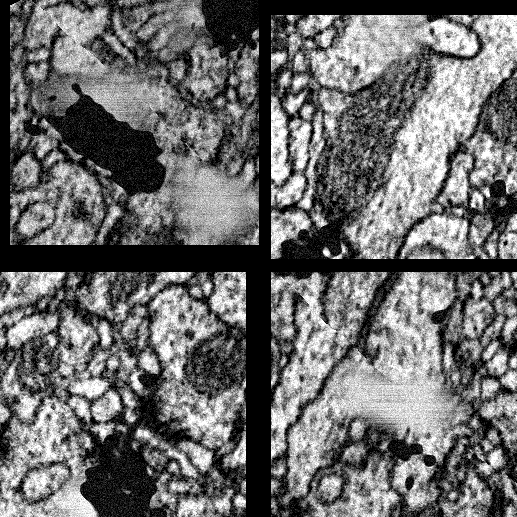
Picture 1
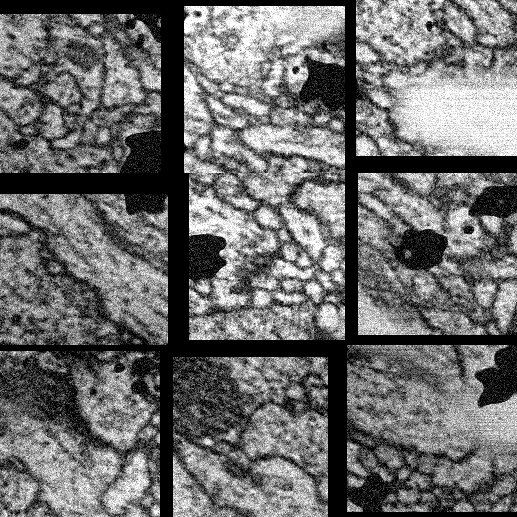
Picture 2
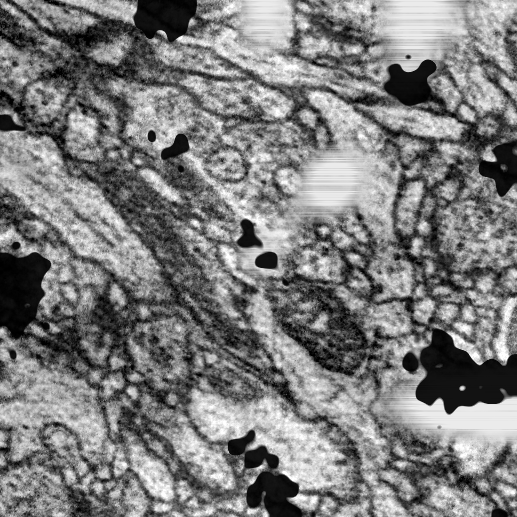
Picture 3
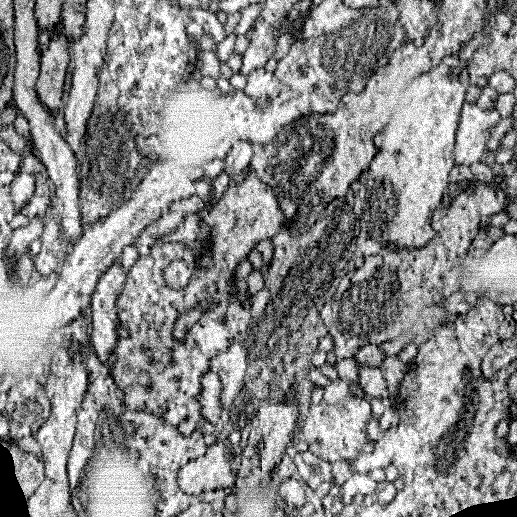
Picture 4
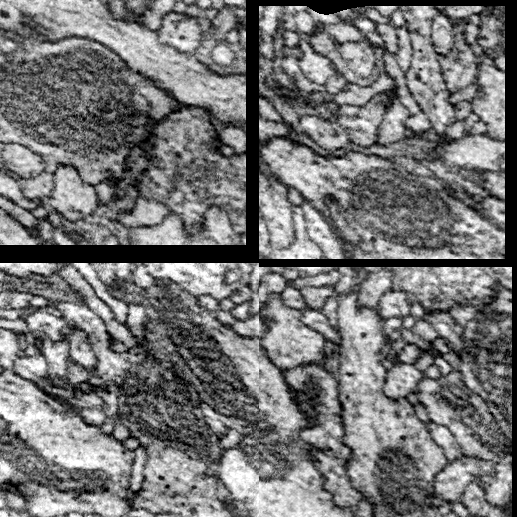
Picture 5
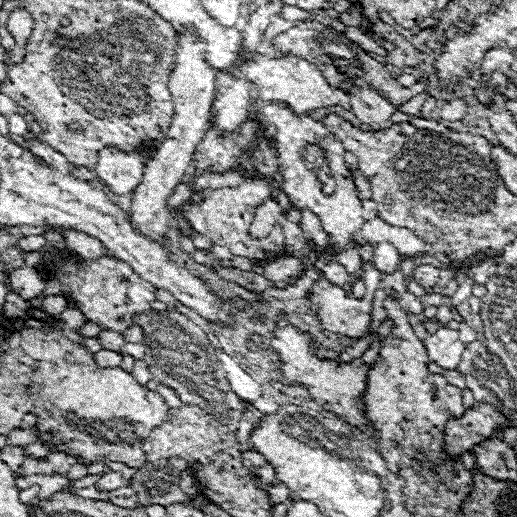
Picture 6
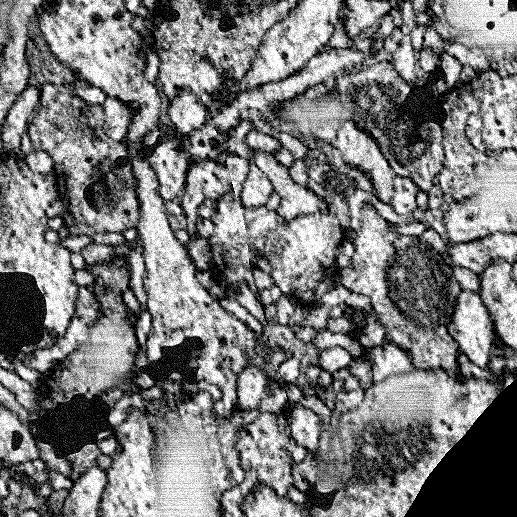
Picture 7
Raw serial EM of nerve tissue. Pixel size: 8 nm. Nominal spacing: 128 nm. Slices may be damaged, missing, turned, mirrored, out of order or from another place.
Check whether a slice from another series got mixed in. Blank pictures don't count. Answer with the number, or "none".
none

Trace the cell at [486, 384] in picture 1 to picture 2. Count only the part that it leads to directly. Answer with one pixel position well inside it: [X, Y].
[311, 287]

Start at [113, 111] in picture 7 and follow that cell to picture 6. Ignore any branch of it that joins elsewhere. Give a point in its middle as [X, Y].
[86, 247]

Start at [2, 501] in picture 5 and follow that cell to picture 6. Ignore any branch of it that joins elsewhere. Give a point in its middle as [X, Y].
[22, 437]

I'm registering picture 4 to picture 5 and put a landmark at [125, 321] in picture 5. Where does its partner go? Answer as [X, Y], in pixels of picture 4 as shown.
[299, 362]

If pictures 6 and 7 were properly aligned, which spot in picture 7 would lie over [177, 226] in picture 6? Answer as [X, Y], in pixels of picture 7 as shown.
[193, 184]

